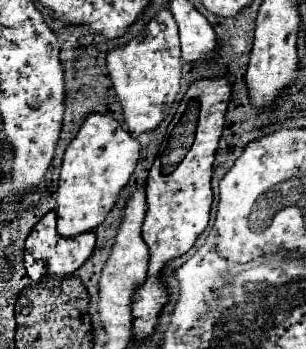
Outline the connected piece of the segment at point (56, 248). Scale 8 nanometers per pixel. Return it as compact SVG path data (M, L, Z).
M49 211L33 227L31 235L27 237L27 243L25 243L25 269L27 269L27 275L33 281L41 281L41 279L45 279L49 275L69 277L91 257L93 249L95 249L95 233L93 231L81 233L81 235L71 237L71 239L59 237L59 233L55 229L55 211Z

